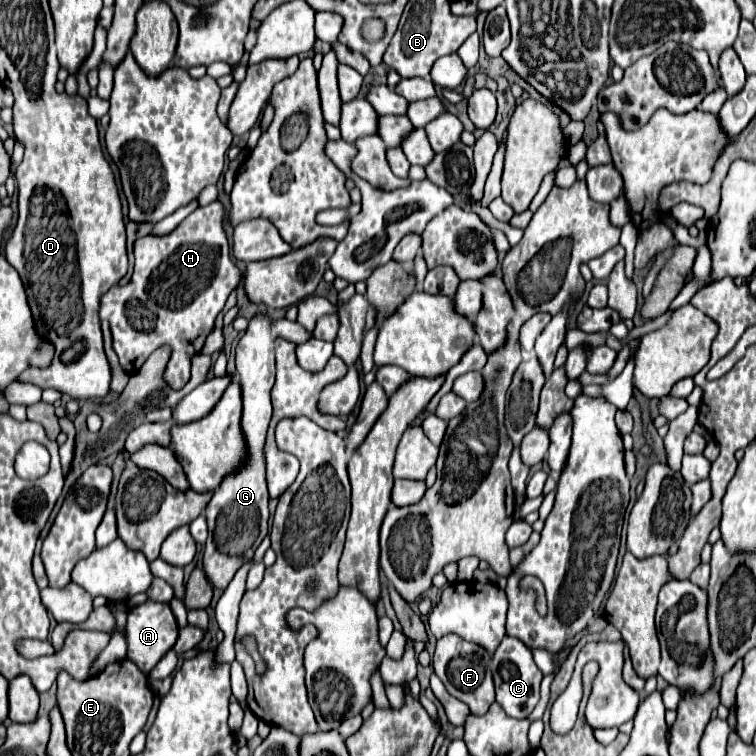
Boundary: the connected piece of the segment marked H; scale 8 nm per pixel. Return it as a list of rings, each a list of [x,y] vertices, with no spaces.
[[[214,201],[206,207],[198,207],[190,213],[174,231],[168,235],[146,235],[136,239],[134,243],[134,275],[128,285],[112,287],[108,293],[102,295],[100,303],[100,317],[110,321],[114,351],[120,359],[120,365],[128,373],[136,373],[140,365],[148,359],[148,355],[158,349],[160,345],[172,347],[170,365],[166,367],[166,381],[174,389],[182,389],[190,379],[190,357],[200,353],[204,339],[214,329],[216,315],[224,309],[224,303],[230,291],[242,281],[244,271],[236,265],[232,257],[232,249],[224,231],[226,209],[220,201]]]

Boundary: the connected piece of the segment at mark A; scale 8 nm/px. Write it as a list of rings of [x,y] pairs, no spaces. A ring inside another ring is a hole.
[[[146,601],[128,611],[125,634],[127,657],[130,657],[140,667],[142,673],[148,675],[152,671],[152,667],[166,655],[166,651],[174,647],[176,637],[178,637],[178,625],[168,603]]]

